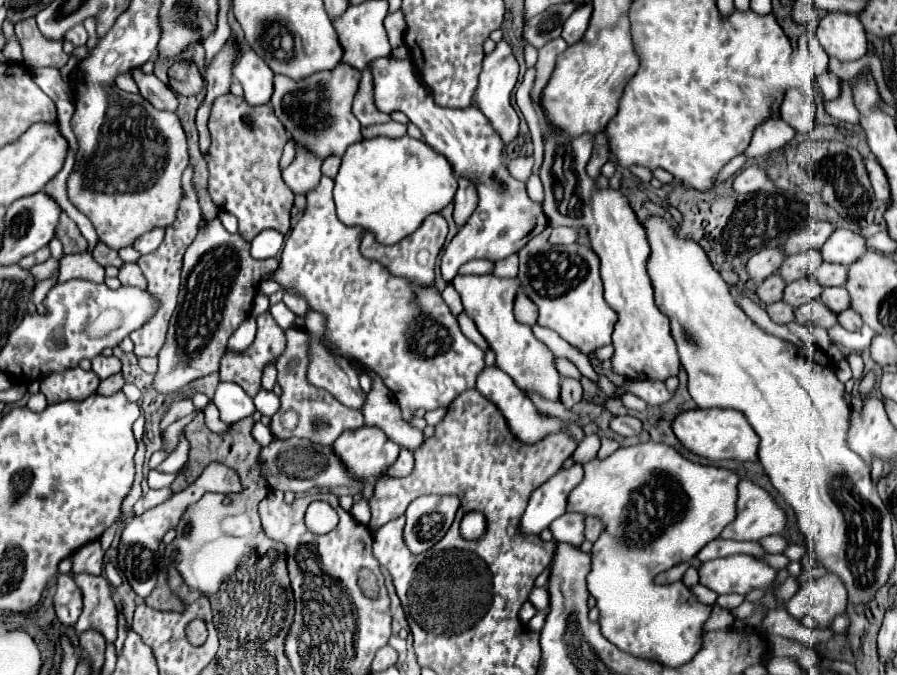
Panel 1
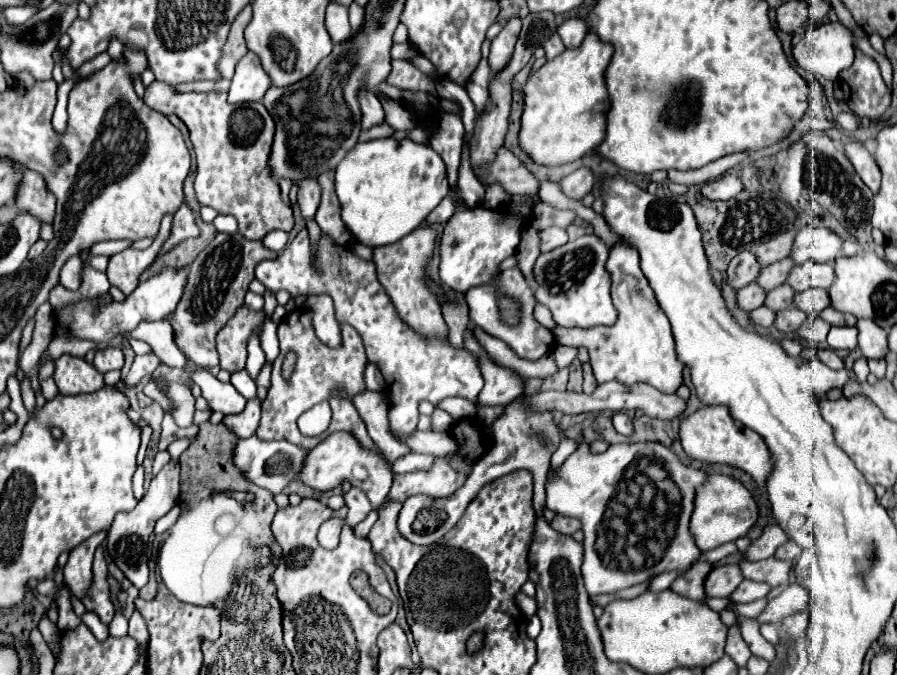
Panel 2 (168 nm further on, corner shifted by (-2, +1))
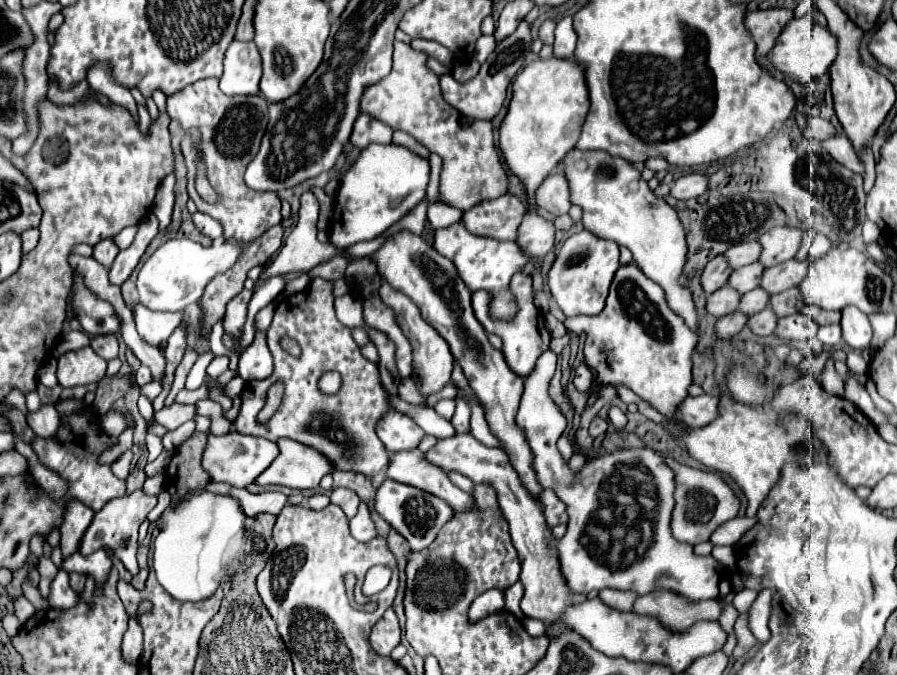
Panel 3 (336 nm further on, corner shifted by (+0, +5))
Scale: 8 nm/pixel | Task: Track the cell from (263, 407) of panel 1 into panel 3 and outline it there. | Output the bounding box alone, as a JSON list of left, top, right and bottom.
[260,191,338,283]

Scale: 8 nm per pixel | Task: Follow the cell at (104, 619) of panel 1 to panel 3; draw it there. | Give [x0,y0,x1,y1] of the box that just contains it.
[60,499,94,555]

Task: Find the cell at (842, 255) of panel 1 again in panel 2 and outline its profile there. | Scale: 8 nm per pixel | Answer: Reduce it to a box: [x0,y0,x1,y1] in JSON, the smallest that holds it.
[792,227,844,263]

